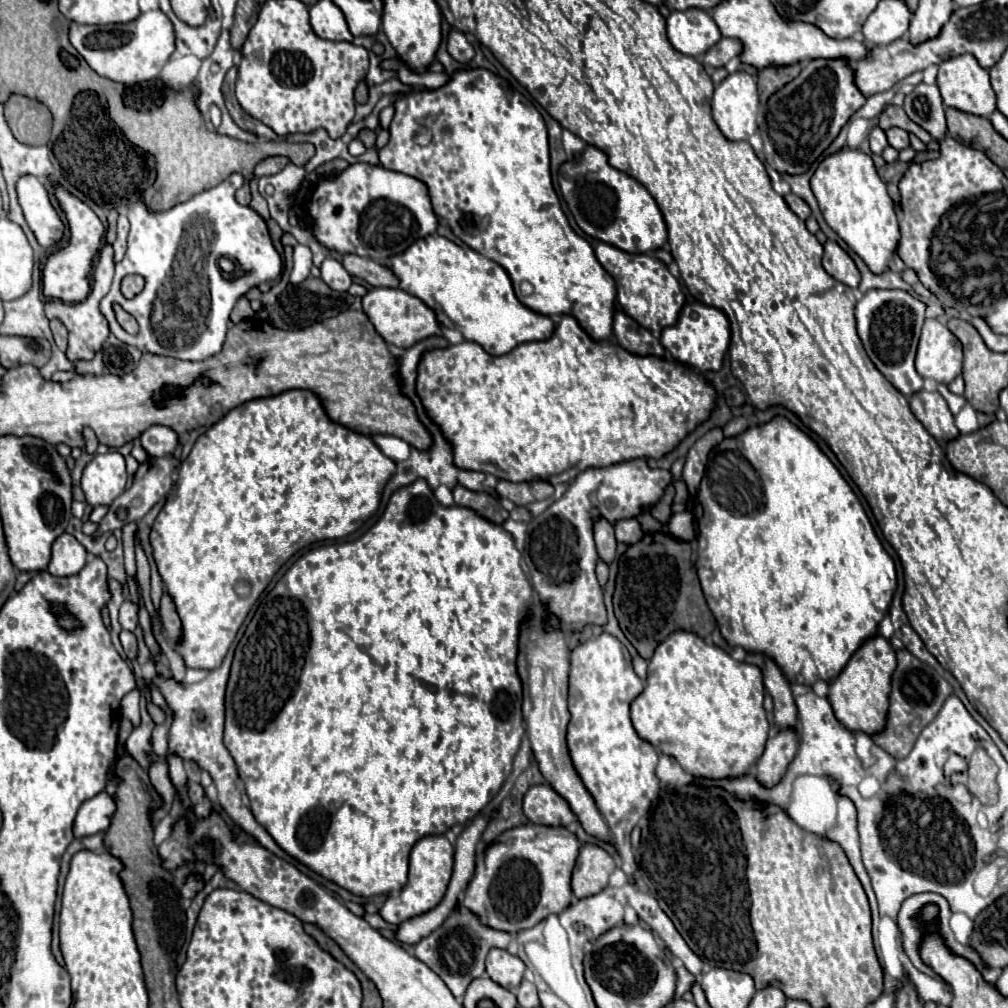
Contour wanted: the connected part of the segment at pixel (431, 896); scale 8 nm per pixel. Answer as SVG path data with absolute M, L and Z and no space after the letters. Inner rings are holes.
M425 836L421 838L409 856L409 882L407 886L401 890L401 894L389 896L385 900L385 904L381 906L379 914L389 922L389 924L401 924L409 918L415 918L419 914L429 912L431 908L435 908L449 884L451 872L453 872L453 854L455 854L455 846L445 838L445 836Z

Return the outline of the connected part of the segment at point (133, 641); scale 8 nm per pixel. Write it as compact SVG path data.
M121 630L119 639L121 646L123 646L125 652L127 652L127 656L129 656L129 658L135 658L135 656L137 656L137 638L133 632Z

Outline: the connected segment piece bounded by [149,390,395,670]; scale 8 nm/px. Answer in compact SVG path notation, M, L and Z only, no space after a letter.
M287 390L279 396L245 402L245 404L233 408L223 420L213 424L205 434L201 434L197 438L191 454L181 462L177 486L173 486L171 494L167 496L167 502L161 508L159 516L155 518L155 522L151 526L151 534L149 534L149 542L153 546L153 558L155 558L159 576L163 580L163 590L173 598L175 610L181 618L183 634L181 634L179 648L175 648L175 650L181 654L185 666L201 668L201 670L219 668L219 664L223 662L229 646L233 644L235 634L241 628L245 616L249 614L251 606L257 602L261 592L267 588L267 584L273 580L277 570L301 548L305 548L313 542L321 542L321 540L337 540L337 538L343 538L343 536L355 532L357 528L361 528L363 522L377 512L383 486L391 478L391 472L395 472L395 462L391 458L387 458L369 436L355 434L355 432L347 430L345 426L331 422L327 418L327 414L323 412L323 406L319 404L319 398L309 390Z

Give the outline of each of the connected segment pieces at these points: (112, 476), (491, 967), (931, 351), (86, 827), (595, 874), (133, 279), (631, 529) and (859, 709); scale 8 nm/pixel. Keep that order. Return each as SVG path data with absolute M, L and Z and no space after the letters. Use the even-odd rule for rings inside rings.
M111 450L107 454L95 454L85 466L81 476L81 488L85 492L87 504L111 504L127 484L125 460L119 452Z
M493 948L489 952L489 956L487 956L487 974L497 984L515 992L517 986L523 980L523 972L525 972L525 964L517 956L509 954L507 950Z
M925 320L917 346L915 368L919 376L933 378L941 384L949 384L961 374L963 348L939 320Z
M101 792L99 796L83 802L73 822L73 836L85 838L105 832L107 824L111 824L111 812L115 812L115 800L111 800L107 792Z
M585 844L579 852L571 880L575 896L583 898L601 892L607 886L613 870L615 860L607 850L597 844Z
M129 275L122 280L121 289L126 298L132 299L143 290L144 285L145 281L141 276Z
M635 518L617 520L613 528L615 528L617 542L623 542L623 544L633 544L635 540L639 540L639 536L643 536L641 526L639 526L639 522Z
M881 634L867 638L861 644L861 648L851 656L851 660L845 664L845 668L839 672L839 676L829 682L829 702L833 706L837 720L853 732L855 730L863 730L867 734L879 732L879 728L883 728L883 712L887 712L887 692L891 690L893 670L895 670L895 650L891 648L889 640L885 640Z

